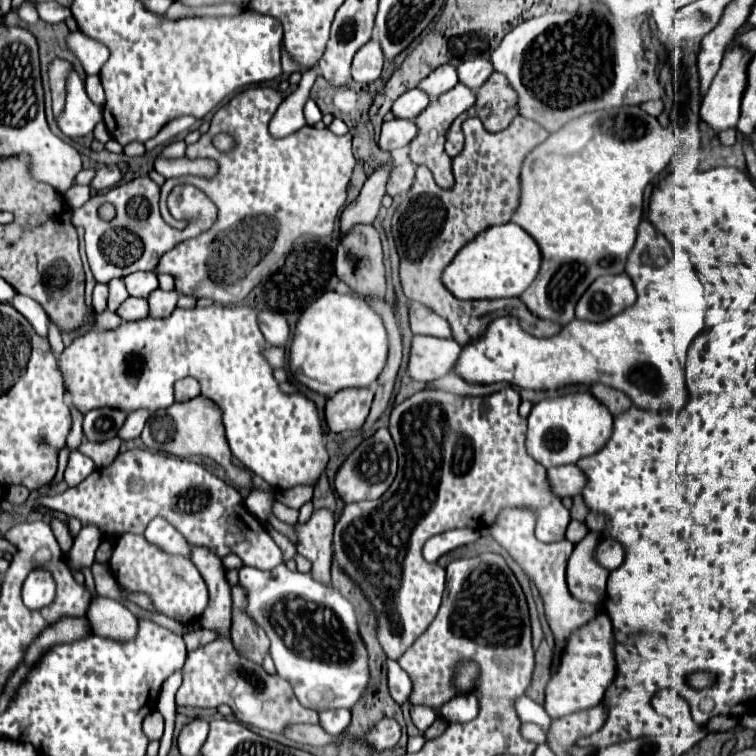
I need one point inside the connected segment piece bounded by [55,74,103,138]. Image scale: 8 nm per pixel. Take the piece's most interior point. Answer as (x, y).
(79, 117)

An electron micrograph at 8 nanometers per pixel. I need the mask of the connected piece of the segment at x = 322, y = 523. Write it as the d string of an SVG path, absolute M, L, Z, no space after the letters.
M319 508L313 510L311 518L307 522L297 522L295 534L297 534L297 554L305 556L307 560L313 562L313 576L317 580L331 580L329 568L331 568L331 558L333 558L333 526L335 526L335 516L329 508Z

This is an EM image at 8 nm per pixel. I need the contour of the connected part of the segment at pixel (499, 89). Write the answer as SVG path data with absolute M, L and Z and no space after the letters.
M493 72L493 76L479 88L475 108L469 110L467 116L479 116L487 132L505 130L515 116L519 116L517 92L509 84L507 76L501 72Z

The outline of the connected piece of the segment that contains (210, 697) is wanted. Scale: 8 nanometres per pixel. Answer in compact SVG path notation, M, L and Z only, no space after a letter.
M219 636L217 640L187 654L187 662L183 666L183 684L177 690L175 704L177 708L217 708L227 704L239 722L277 734L283 734L285 728L293 724L319 724L317 712L299 704L291 684L287 684L277 674L267 674L261 664L243 658L235 650L229 636Z

